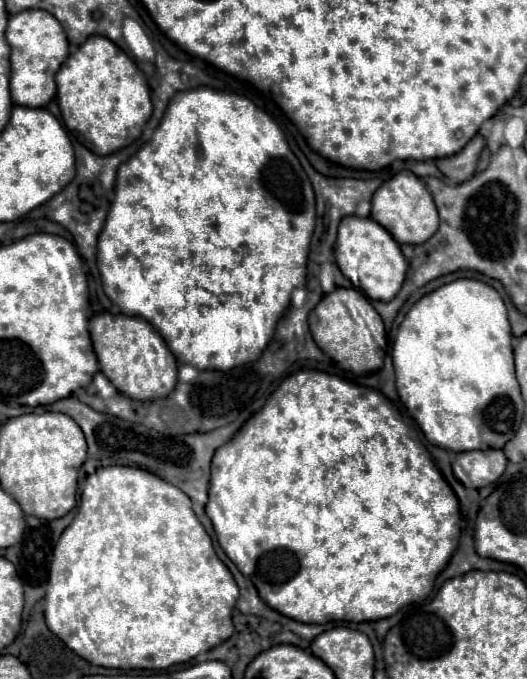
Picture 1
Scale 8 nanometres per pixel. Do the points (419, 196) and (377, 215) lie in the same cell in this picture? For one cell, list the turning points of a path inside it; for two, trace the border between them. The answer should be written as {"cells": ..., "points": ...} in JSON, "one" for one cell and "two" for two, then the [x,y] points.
{"cells":"one","points":[[391,207]]}

